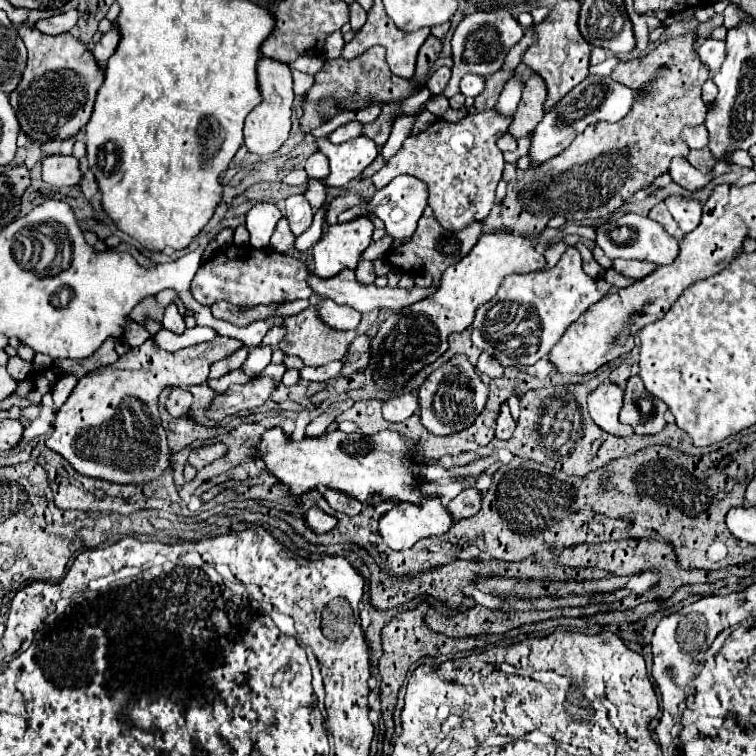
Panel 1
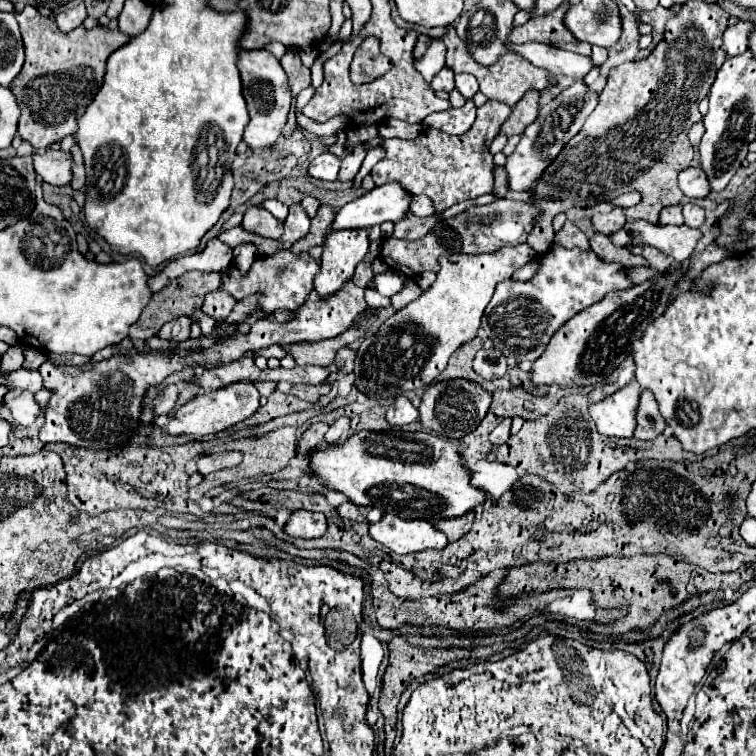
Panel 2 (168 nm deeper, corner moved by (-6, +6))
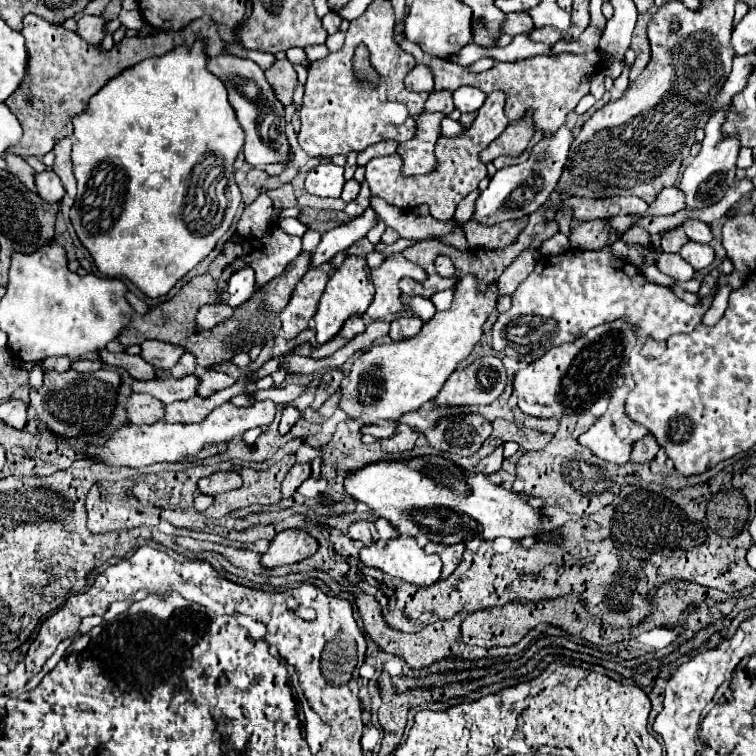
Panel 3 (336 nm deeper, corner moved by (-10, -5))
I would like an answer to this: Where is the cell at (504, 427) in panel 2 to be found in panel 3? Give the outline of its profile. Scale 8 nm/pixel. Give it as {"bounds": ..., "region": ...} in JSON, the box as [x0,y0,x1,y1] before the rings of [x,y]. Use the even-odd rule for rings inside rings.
{"bounds":[476,447,504,475],"region":[[[496,447],[488,457],[484,457],[478,465],[476,465],[476,471],[478,473],[484,473],[484,475],[490,475],[490,473],[496,473],[500,467],[502,467],[502,461],[504,461],[504,447]]]}

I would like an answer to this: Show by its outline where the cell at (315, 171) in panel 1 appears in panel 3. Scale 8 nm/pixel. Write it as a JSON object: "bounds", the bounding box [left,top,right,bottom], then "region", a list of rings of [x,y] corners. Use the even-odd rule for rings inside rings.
{"bounds":[306,163,344,197],"region":[[[320,163],[306,177],[306,191],[318,197],[340,197],[344,187],[344,169],[334,163]]]}

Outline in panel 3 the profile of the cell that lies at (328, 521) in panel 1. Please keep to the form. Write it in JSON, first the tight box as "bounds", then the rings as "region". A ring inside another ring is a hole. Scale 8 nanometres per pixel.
{"bounds":[262,529,318,567],"region":[[[286,529],[272,539],[270,549],[262,555],[262,565],[278,567],[286,563],[296,563],[314,555],[316,551],[318,551],[318,541],[310,533],[302,529]]]}

